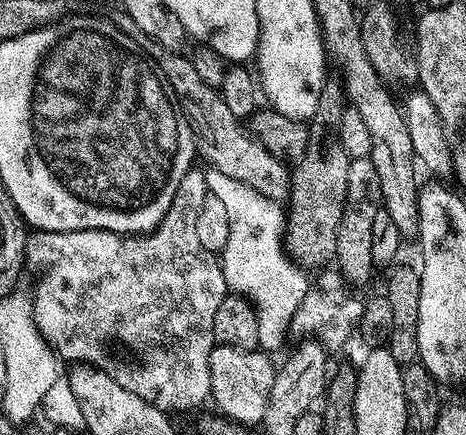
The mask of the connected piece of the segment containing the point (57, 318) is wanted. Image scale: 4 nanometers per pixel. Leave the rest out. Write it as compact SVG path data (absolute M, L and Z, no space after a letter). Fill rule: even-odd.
M191 167L184 175L184 179L180 179L180 187L176 187L176 195L172 199L172 207L164 215L164 219L154 228L153 231L145 235L123 235L121 233L108 233L103 229L85 229L84 231L68 231L68 232L44 232L42 230L31 230L26 237L25 241L25 257L27 262L27 268L30 268L38 275L38 281L34 289L34 299L30 301L31 316L34 318L34 322L37 325L39 333L41 333L46 344L53 349L63 362L74 361L70 363L77 363L82 367L89 367L93 361L98 361L100 357L100 367L104 365L104 373L107 373L112 379L116 379L116 383L120 383L120 387L124 387L124 391L132 391L132 395L140 395L140 399L144 399L148 403L152 403L152 407L161 409L163 413L167 415L175 415L174 413L186 413L189 409L194 409L197 405L202 405L205 401L208 401L210 397L210 372L208 371L208 359L212 355L214 346L216 344L214 340L214 332L212 331L212 323L216 319L216 307L220 307L220 303L226 298L228 292L226 288L226 280L222 274L222 267L219 258L213 253L204 251L204 247L200 247L200 239L196 232L196 218L200 216L200 211L204 207L206 198L208 196L208 190L206 187L206 169L200 167Z

